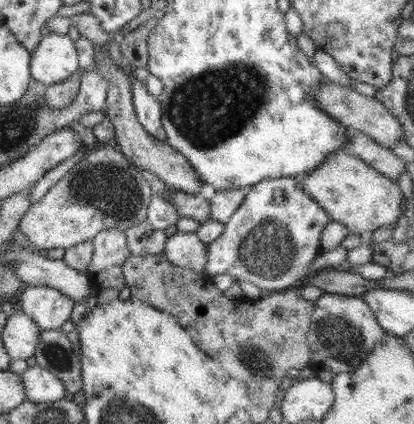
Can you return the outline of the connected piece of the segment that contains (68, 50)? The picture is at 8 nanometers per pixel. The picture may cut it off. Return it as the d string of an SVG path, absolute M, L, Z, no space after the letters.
M48 33L31 52L31 77L48 86L80 71L75 42L68 35Z

